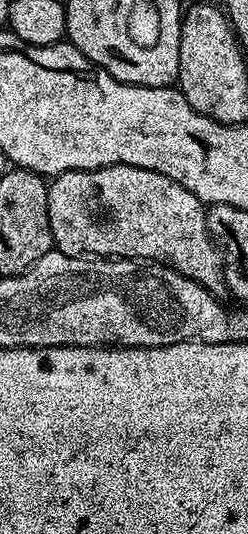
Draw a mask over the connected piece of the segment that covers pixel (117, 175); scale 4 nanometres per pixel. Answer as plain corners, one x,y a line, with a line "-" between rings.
105,166
99,170
69,170
68,172
57,175
48,186
48,224
52,228
54,245
62,254
76,256
77,258
97,256
100,258
153,260
162,263
163,266
170,266
176,272
180,272
184,276
196,280
205,290
218,292
218,289
222,290
225,287
226,277
222,271
222,252
218,243
215,242
210,234
210,229
206,223
206,212
207,207
203,202
195,194
188,192
188,188
176,184
176,180
172,180
160,172
152,172
151,170
136,168
135,166

